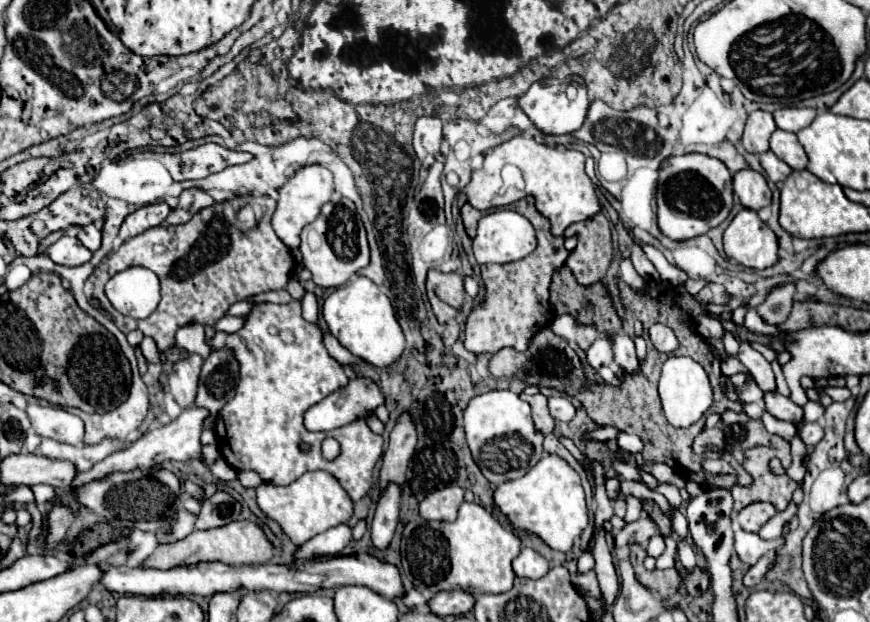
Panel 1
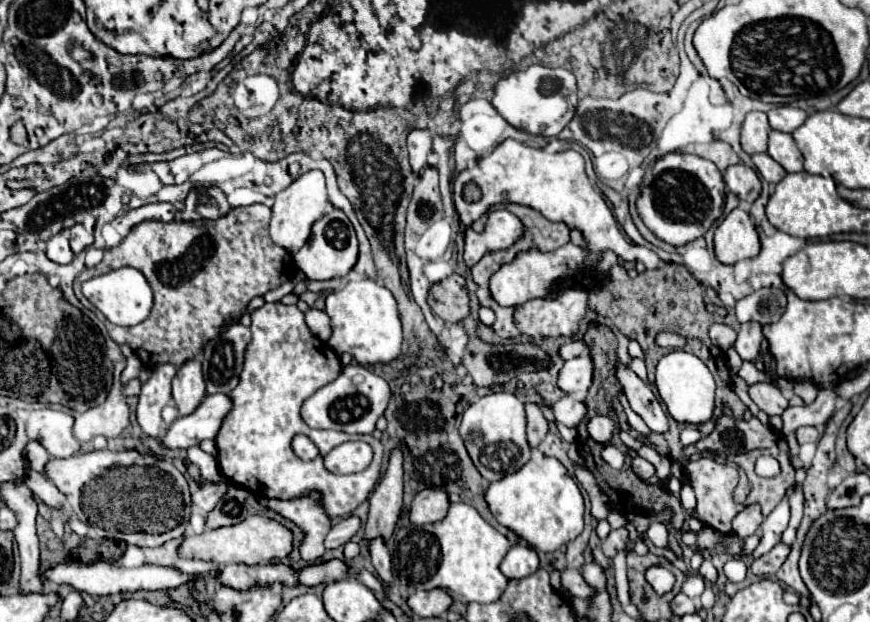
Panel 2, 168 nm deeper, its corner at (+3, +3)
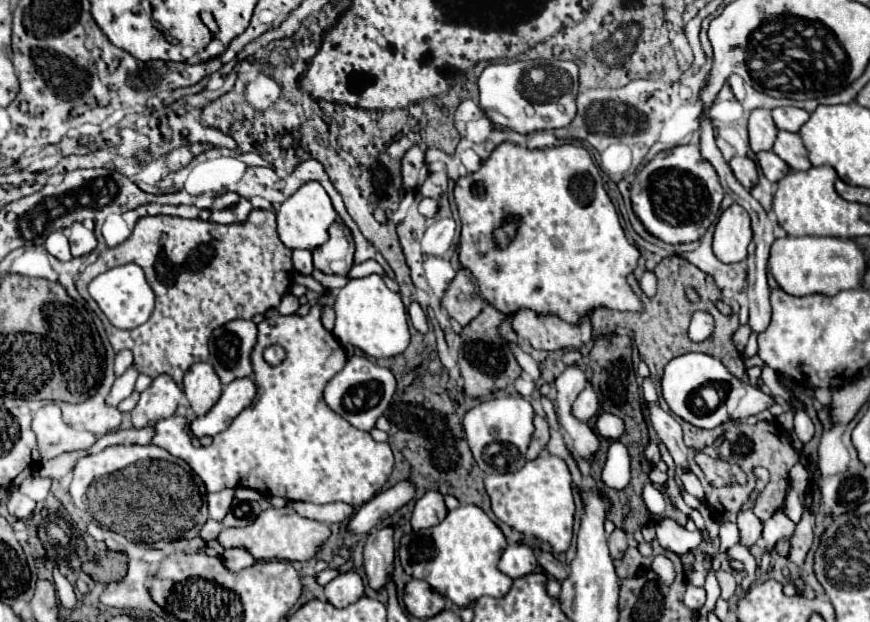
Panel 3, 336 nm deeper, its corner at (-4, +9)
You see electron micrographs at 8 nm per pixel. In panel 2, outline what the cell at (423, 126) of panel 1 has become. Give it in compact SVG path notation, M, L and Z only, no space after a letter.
M413 130L407 138L409 148L409 164L413 172L419 172L421 166L425 166L427 154L431 152L431 136L429 130Z

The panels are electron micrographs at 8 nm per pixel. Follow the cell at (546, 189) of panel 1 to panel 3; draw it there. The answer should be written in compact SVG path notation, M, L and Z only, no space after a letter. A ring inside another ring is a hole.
M502 142L492 154L488 160L482 162L480 170L472 172L472 174L466 174L464 178L460 178L456 182L456 188L454 188L454 200L458 204L458 214L460 214L460 220L462 220L462 238L460 238L460 262L464 268L470 270L470 274L474 274L478 278L478 288L480 288L480 296L484 300L488 300L496 310L500 310L502 314L514 314L516 310L520 308L532 308L536 310L538 314L558 314L560 318L564 318L566 322L576 322L580 316L588 314L592 308L596 306L606 306L606 308L612 308L612 310L630 310L630 312L642 312L644 306L642 306L642 300L634 294L634 290L630 288L630 284L626 282L626 276L630 272L634 271L636 264L638 264L638 258L640 258L640 252L634 244L628 242L622 226L620 226L620 220L618 220L618 212L614 208L614 204L610 202L606 190L604 190L604 182L602 182L602 176L598 172L598 166L594 164L592 156L588 154L586 148L582 146L574 146L574 144L564 144L564 146L552 146L552 148L540 148L540 150L530 150L526 146L520 146L520 144L514 144L514 142ZM472 184L484 184L486 192L484 196L474 196L472 194ZM508 214L518 214L520 216L520 228L516 232L516 238L510 242L508 248L504 250L498 250L494 246L494 240L492 240L492 230L498 228L504 218Z

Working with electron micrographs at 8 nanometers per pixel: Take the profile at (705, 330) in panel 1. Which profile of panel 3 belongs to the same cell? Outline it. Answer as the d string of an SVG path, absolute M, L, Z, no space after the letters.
M744 324L744 326L740 326L738 330L736 330L736 334L732 334L732 342L734 342L734 346L736 346L736 350L744 350L744 346L746 346L746 342L748 342L748 336L750 336L750 326L748 324Z

